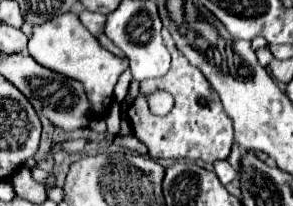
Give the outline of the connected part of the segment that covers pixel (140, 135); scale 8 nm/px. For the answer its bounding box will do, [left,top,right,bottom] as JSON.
[127,31,235,165]

